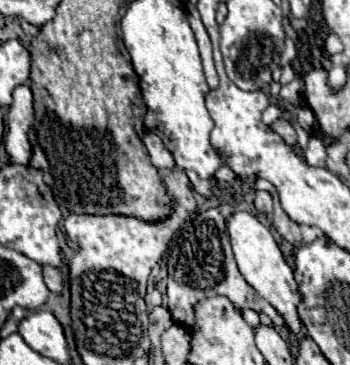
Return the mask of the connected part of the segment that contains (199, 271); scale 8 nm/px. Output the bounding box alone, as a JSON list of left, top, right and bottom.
[167,209,283,327]

